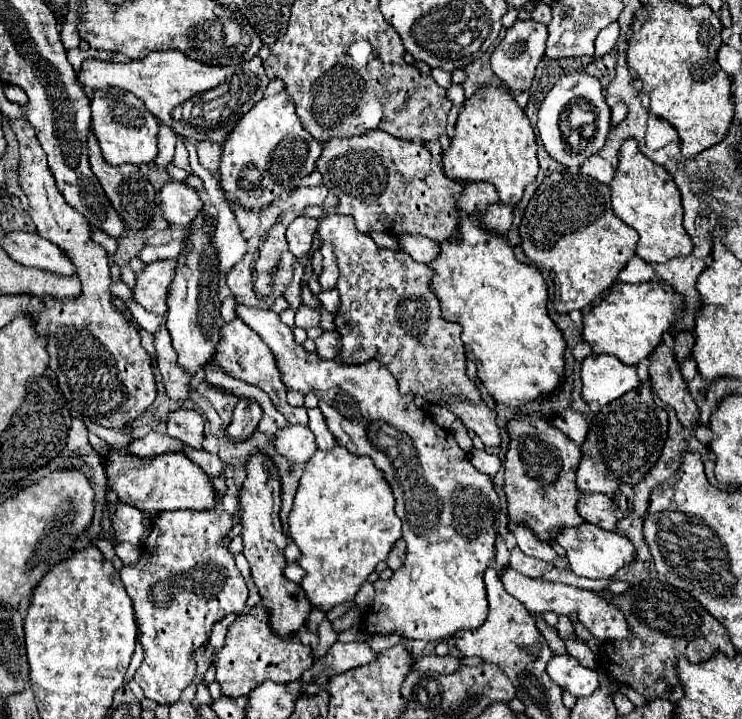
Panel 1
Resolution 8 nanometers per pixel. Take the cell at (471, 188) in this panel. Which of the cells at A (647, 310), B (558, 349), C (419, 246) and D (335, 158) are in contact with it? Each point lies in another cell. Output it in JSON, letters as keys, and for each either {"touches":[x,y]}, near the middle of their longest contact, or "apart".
{"A":"apart","B":{"touches":[472,215]},"C":"apart","D":{"touches":[459,198]}}

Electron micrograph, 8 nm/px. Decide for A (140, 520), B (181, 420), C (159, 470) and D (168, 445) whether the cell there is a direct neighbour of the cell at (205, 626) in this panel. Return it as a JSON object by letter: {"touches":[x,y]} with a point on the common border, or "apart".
{"A":{"touches":[149,533]},"B":"apart","C":{"touches":[185,509]},"D":"apart"}

